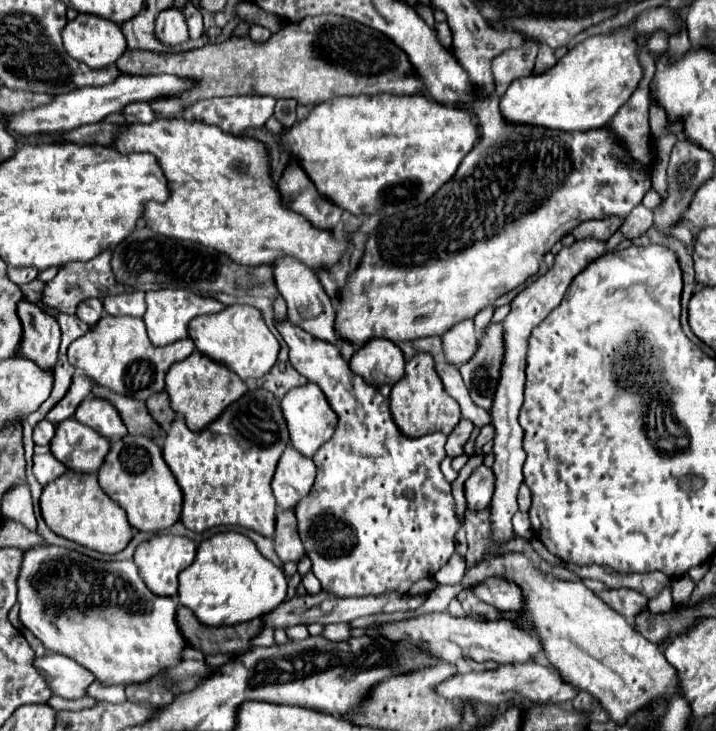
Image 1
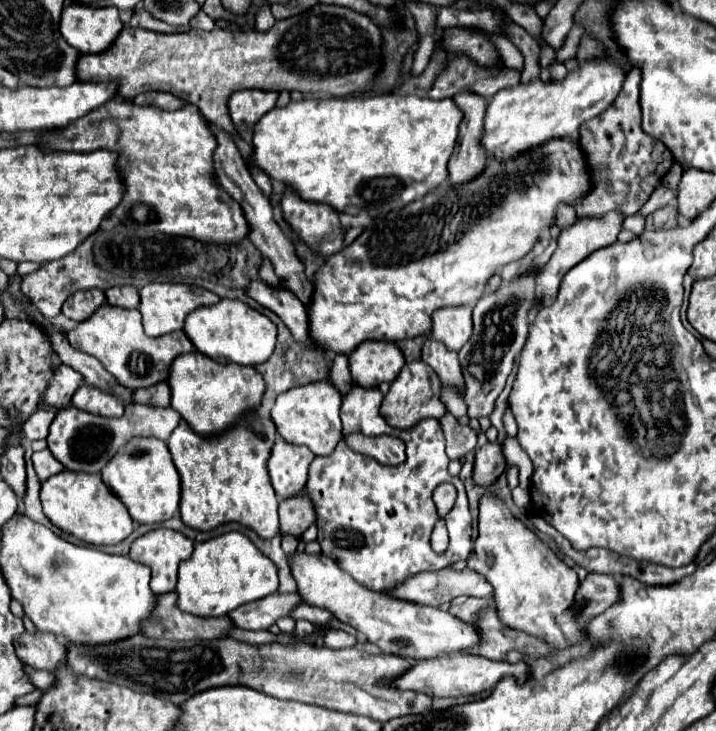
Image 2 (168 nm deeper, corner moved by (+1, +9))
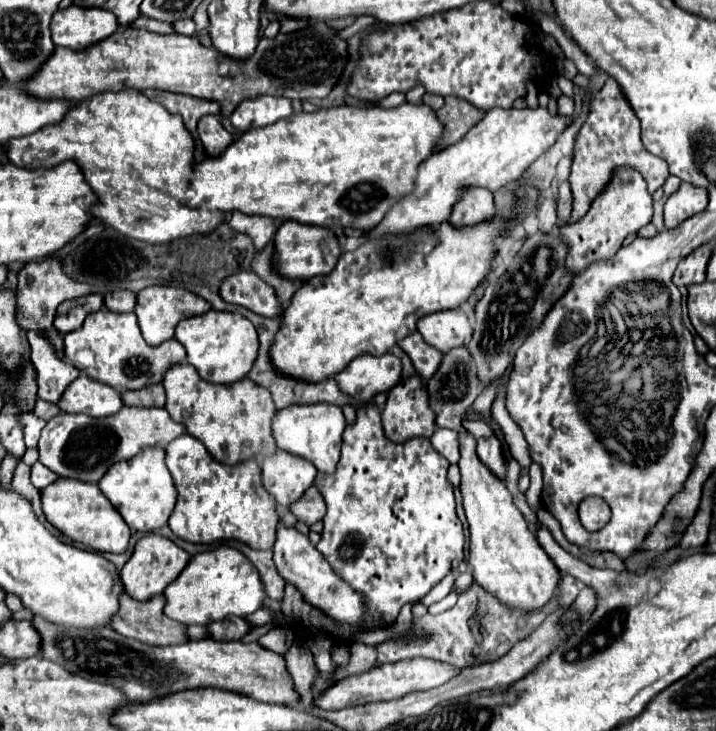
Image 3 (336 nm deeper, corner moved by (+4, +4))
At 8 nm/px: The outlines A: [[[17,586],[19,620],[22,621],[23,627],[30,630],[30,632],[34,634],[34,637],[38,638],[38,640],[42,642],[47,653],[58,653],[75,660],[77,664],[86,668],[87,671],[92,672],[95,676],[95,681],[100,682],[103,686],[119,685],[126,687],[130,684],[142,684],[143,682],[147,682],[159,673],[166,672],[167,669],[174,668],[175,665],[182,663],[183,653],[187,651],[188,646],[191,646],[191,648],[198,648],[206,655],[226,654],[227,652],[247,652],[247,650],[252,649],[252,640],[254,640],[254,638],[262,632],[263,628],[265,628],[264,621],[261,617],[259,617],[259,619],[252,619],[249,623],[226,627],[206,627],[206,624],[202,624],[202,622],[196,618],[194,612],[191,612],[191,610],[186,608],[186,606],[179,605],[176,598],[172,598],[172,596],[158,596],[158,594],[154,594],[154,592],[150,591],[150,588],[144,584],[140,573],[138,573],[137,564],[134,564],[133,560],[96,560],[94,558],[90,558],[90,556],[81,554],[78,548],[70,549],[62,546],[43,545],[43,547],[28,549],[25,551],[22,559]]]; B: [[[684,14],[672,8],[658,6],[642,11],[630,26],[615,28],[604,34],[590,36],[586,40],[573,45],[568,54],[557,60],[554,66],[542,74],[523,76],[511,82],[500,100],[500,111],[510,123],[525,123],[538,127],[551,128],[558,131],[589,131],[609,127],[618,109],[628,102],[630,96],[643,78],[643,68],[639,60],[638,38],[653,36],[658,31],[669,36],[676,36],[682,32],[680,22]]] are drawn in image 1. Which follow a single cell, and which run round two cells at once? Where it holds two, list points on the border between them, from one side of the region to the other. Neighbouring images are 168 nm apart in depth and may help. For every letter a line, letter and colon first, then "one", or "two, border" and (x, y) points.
A: two, border (178, 604), (176, 620), (181, 634), (189, 645)
B: one

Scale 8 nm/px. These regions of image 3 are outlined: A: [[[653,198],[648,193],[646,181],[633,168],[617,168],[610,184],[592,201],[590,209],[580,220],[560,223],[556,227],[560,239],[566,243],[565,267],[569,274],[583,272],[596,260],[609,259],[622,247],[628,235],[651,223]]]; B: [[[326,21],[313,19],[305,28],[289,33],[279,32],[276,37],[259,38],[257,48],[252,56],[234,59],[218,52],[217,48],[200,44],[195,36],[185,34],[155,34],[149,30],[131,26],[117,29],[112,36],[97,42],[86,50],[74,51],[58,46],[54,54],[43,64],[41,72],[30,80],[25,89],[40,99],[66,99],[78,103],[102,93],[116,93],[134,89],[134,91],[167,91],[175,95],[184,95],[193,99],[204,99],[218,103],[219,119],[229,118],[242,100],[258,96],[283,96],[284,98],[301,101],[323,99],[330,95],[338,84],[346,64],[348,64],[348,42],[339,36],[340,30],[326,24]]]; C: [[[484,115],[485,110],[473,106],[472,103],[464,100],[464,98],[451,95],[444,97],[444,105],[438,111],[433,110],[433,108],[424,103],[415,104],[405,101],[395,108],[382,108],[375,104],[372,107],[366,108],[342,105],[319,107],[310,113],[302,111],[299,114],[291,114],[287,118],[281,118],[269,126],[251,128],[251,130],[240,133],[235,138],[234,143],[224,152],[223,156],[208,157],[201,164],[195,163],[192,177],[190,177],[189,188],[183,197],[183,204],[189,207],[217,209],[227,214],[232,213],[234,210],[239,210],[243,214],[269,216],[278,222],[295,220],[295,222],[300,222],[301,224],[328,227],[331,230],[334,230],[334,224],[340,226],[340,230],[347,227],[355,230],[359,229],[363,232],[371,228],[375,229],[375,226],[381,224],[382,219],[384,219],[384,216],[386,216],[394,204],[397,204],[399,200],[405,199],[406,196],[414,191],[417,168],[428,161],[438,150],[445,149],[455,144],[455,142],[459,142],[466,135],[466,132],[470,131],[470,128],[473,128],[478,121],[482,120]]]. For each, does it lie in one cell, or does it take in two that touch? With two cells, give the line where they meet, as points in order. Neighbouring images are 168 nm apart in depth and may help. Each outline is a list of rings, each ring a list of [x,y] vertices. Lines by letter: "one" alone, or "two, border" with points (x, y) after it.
A: one
B: one
C: two, border (437, 111), (437, 118), (443, 128), (441, 137), (438, 140), (438, 149)

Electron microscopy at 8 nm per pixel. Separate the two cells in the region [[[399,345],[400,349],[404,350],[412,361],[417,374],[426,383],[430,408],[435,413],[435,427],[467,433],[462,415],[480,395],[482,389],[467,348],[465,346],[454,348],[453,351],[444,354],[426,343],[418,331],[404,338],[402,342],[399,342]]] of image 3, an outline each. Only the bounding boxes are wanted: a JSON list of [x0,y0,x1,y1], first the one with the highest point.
[[399,331,444,381],[425,346,482,433]]

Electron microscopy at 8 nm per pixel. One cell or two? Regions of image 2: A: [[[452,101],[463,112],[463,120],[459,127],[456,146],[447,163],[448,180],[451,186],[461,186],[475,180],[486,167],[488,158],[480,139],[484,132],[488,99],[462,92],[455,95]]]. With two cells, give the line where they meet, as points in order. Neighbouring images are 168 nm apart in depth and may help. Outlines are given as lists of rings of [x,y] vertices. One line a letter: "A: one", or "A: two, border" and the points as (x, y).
A: one

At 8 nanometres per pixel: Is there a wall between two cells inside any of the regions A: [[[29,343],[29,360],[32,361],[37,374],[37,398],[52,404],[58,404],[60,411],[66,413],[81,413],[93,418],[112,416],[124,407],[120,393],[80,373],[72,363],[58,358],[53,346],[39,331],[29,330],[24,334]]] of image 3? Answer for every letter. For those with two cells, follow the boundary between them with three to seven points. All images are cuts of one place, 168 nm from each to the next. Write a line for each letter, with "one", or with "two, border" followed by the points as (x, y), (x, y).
A: two, border (81, 373), (64, 390), (57, 403)

